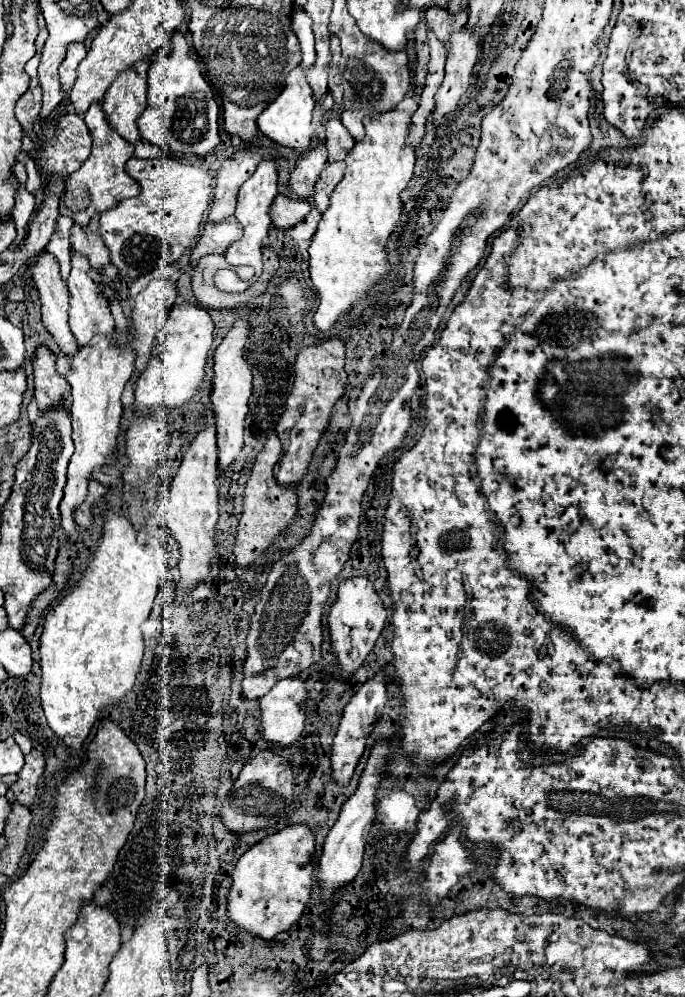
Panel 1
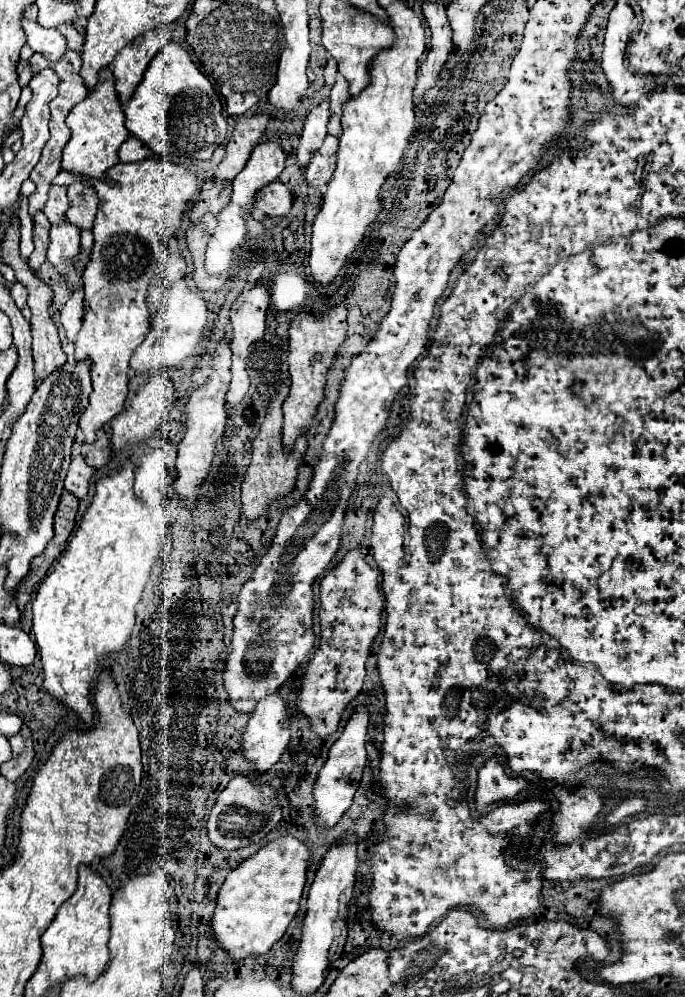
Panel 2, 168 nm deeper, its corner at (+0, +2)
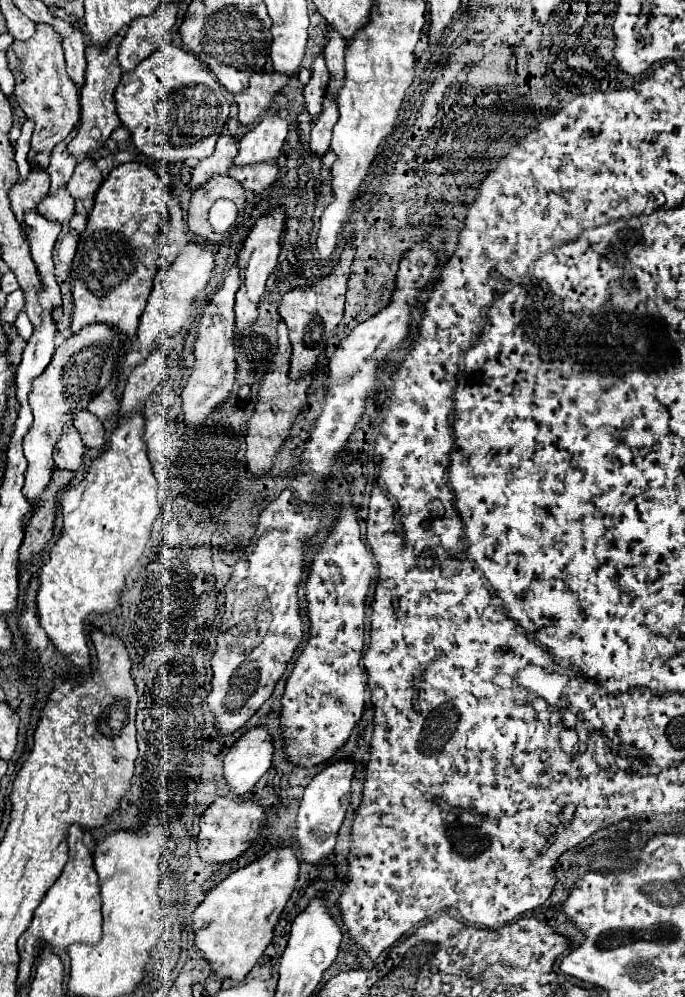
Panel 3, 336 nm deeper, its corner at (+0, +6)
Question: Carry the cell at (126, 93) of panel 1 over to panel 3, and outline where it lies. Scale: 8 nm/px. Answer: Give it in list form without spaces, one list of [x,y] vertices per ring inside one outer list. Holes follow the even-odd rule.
[[[176,3],[160,5],[156,13],[148,17],[138,17],[136,21],[130,23],[128,33],[124,35],[118,49],[118,61],[124,73],[132,71],[162,43],[170,41],[170,29],[176,23],[176,15],[178,15]]]

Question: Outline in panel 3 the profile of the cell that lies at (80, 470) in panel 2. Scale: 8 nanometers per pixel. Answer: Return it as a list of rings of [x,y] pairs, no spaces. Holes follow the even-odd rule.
[[[76,427],[64,429],[64,437],[60,437],[60,441],[56,443],[56,453],[54,453],[56,467],[76,471],[82,465],[82,455],[84,455],[84,445],[78,429]]]

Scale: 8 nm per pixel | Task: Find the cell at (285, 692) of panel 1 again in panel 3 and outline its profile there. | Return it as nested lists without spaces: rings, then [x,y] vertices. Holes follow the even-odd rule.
[[[254,727],[242,735],[224,759],[224,781],[232,795],[242,797],[272,767],[272,737],[266,727]]]

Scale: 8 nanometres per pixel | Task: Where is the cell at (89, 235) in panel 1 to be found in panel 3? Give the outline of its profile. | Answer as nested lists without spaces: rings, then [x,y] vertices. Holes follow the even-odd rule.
[[[80,159],[66,187],[74,199],[86,199],[96,193],[100,183],[102,183],[102,173],[96,167],[94,159]]]

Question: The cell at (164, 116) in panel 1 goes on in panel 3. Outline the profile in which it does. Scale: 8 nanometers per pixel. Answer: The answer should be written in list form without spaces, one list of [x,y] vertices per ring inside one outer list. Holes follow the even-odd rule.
[[[170,43],[160,45],[136,69],[122,75],[114,103],[138,151],[166,163],[212,155],[220,129],[230,113],[224,89],[204,69],[200,59]]]

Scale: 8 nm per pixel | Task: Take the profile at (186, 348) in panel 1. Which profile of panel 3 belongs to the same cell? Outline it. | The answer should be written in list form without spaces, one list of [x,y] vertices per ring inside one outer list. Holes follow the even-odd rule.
[[[190,241],[180,249],[176,261],[170,267],[156,273],[154,287],[148,297],[146,309],[140,317],[136,333],[140,351],[152,351],[158,345],[160,337],[174,337],[184,327],[190,325],[194,317],[194,297],[204,291],[212,269],[214,269],[214,253],[206,249],[206,245],[200,245],[198,241]]]

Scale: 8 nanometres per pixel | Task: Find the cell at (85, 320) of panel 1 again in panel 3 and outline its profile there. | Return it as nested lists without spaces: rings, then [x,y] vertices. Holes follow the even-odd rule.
[[[66,185],[48,193],[40,203],[38,203],[38,213],[42,213],[44,217],[64,223],[74,215],[74,199],[70,197]]]

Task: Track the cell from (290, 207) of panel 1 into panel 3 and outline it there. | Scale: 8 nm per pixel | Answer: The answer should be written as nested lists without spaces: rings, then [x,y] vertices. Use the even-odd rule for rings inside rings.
[[[260,163],[260,165],[230,165],[228,171],[244,189],[252,193],[264,193],[278,177],[276,163]]]

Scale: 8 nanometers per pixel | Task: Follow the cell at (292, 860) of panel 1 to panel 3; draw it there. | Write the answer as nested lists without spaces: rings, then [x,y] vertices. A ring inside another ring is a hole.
[[[274,849],[268,855],[264,855],[262,859],[230,873],[212,891],[208,891],[206,899],[196,907],[196,911],[192,913],[194,947],[198,951],[202,951],[204,959],[208,959],[210,969],[218,979],[228,977],[232,981],[242,981],[246,977],[246,973],[262,957],[264,949],[268,947],[268,943],[274,935],[274,927],[278,923],[278,917],[280,917],[286,901],[290,899],[290,893],[292,893],[294,883],[298,879],[298,865],[300,865],[300,861],[292,849]]]

